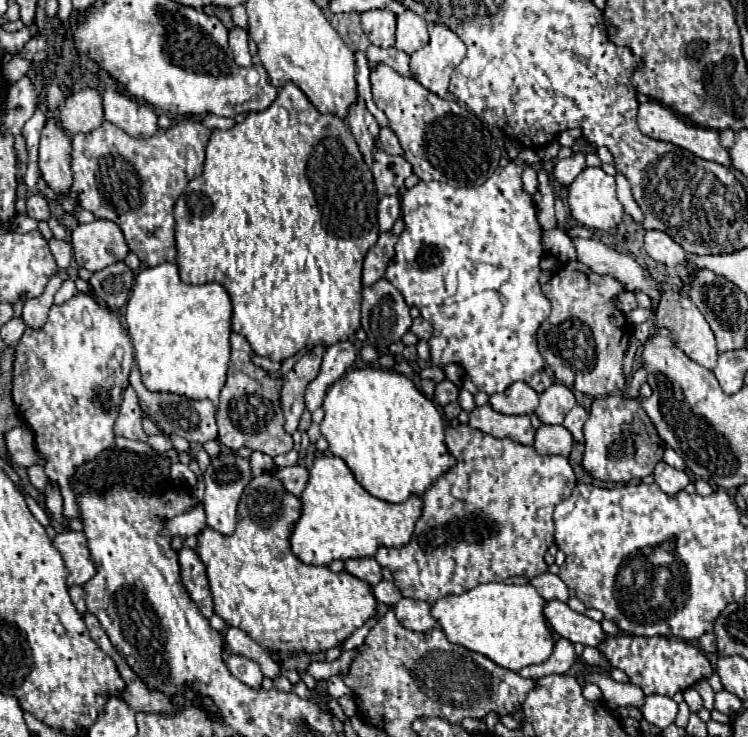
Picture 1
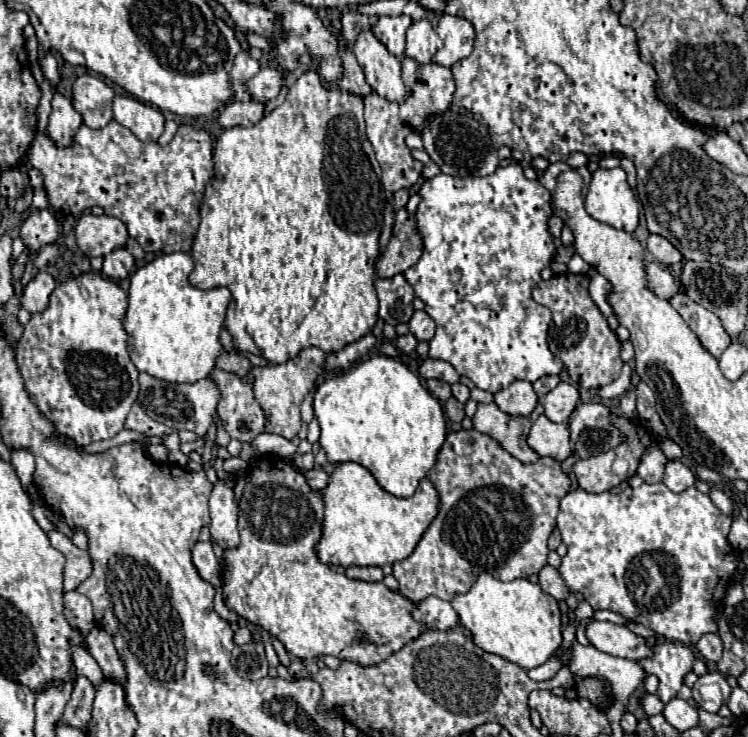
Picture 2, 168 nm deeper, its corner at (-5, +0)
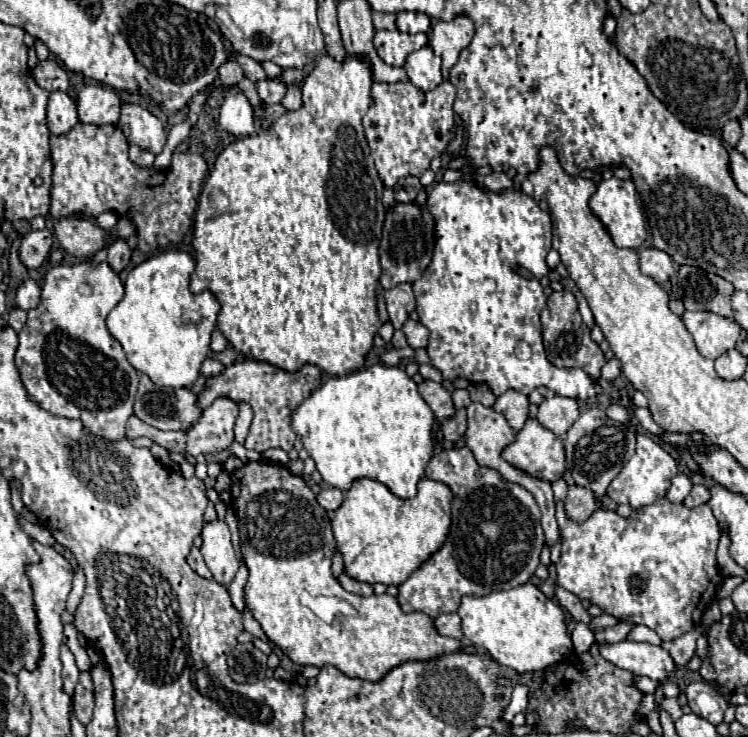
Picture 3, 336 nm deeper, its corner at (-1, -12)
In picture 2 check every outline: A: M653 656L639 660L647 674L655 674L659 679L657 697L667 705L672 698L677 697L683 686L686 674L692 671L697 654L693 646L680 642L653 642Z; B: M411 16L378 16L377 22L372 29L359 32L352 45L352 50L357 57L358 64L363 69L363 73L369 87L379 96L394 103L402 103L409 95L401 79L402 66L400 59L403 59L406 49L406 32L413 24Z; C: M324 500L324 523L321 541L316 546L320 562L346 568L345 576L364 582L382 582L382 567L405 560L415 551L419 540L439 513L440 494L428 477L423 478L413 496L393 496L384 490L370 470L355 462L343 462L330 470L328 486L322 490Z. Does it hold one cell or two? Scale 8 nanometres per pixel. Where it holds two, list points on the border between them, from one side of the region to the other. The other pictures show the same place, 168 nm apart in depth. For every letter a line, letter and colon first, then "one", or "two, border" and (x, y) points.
A: one
B: two, border (372, 29), (372, 33), (399, 59)
C: two, border (346, 568), (350, 565), (377, 565), (381, 568)

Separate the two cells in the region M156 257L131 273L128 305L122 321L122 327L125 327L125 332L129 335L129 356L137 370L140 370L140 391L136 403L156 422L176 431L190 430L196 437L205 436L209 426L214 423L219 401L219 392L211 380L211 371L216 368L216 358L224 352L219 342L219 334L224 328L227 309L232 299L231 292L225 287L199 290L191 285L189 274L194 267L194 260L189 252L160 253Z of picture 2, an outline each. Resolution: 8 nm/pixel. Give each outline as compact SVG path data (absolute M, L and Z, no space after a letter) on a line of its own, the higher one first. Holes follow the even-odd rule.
M171 252L157 254L154 260L134 269L130 275L128 305L122 327L129 335L127 348L131 361L137 370L150 374L170 383L188 383L211 379L216 358L224 352L219 342L219 334L224 328L227 309L231 302L228 288L218 287L211 290L199 290L189 282L189 274L194 267L192 254L189 252Z
M145 372L138 375L140 391L136 403L145 409L145 413L156 422L170 426L176 431L190 430L197 436L205 436L207 429L215 420L215 411L219 401L217 386L211 379L188 383L170 383L150 376Z

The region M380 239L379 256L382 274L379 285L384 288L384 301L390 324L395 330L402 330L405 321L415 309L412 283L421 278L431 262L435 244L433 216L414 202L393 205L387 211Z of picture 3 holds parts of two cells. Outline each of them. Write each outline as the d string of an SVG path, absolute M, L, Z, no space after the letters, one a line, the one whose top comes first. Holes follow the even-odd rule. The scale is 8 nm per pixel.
M414 202L393 205L387 211L380 239L379 256L382 274L379 285L384 291L401 283L413 283L421 278L431 262L435 244L433 216Z
M401 283L384 291L384 301L389 316L390 324L395 330L402 330L405 321L415 309L412 283Z

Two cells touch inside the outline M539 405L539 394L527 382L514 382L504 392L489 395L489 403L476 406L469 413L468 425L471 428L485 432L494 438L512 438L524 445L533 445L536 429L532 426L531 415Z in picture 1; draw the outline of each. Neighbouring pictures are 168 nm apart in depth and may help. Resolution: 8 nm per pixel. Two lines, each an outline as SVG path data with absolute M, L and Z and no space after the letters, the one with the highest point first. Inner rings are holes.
M514 382L504 392L489 395L490 406L506 415L532 415L539 405L539 394L527 382Z
M490 403L484 404L484 406L476 406L472 412L469 413L468 425L471 428L480 430L480 432L485 432L489 436L494 436L494 438L512 438L516 442L524 445L533 445L536 429L532 426L531 415L506 415L496 412L490 406Z

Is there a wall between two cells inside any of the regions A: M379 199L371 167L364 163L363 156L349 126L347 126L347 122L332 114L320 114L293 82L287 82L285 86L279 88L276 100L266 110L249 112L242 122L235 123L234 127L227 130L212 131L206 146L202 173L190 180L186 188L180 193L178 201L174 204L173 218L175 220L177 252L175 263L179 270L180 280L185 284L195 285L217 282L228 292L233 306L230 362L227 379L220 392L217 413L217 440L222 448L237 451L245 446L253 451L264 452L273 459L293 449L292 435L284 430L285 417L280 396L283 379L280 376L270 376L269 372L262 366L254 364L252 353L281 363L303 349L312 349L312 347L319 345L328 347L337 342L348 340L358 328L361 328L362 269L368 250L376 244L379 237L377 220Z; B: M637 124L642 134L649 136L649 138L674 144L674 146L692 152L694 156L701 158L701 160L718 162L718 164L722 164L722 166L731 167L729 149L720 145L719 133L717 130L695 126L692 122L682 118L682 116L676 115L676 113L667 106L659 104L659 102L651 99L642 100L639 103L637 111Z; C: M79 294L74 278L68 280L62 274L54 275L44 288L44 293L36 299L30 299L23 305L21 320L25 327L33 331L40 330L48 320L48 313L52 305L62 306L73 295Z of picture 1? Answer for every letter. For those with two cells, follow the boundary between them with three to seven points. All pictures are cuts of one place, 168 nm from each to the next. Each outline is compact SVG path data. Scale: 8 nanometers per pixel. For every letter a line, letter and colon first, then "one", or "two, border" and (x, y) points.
A: two, border (233, 333), (239, 333), (248, 342), (253, 351)
B: one
C: two, border (64, 277), (61, 285), (53, 295), (52, 301), (55, 304)

